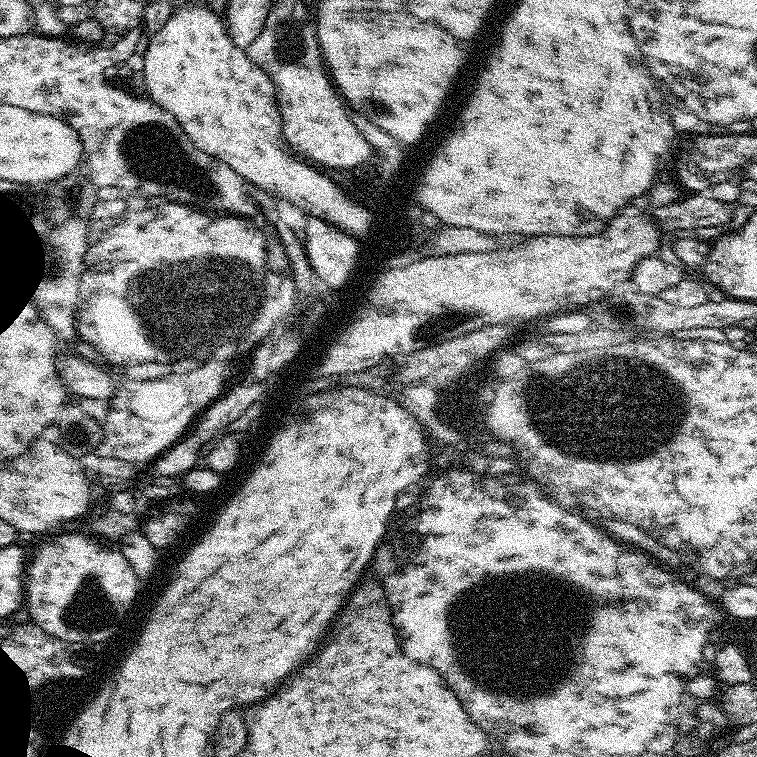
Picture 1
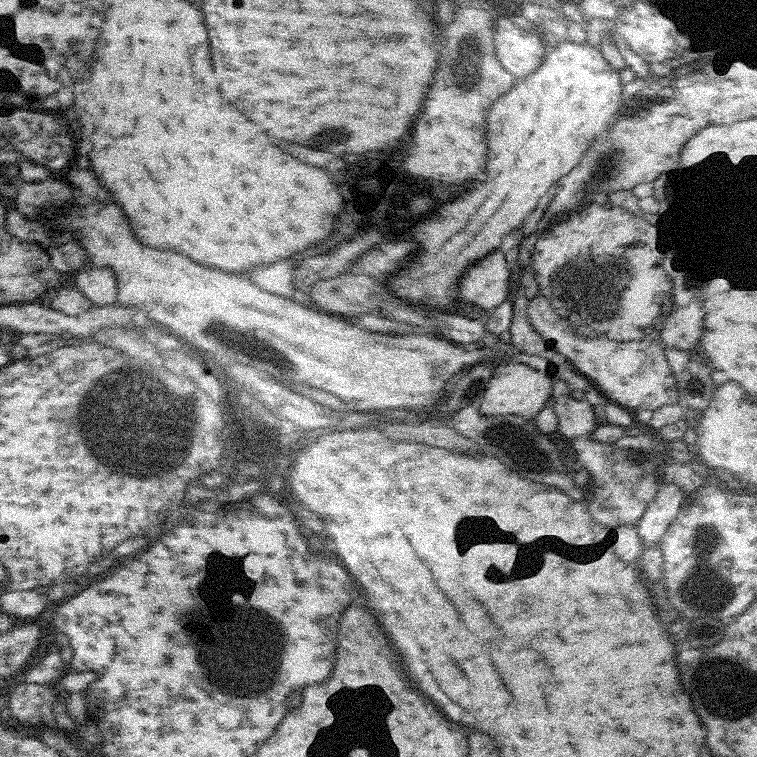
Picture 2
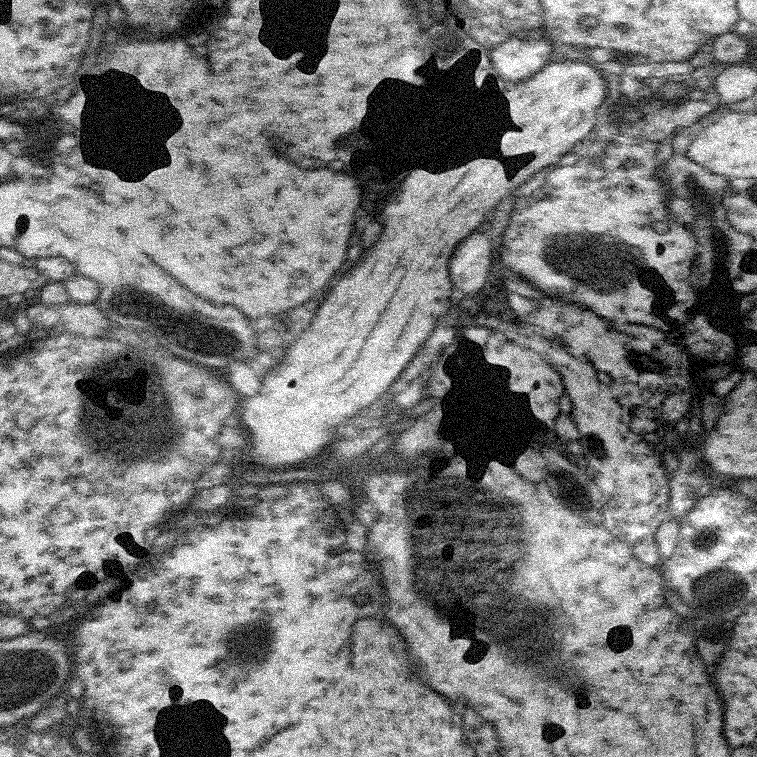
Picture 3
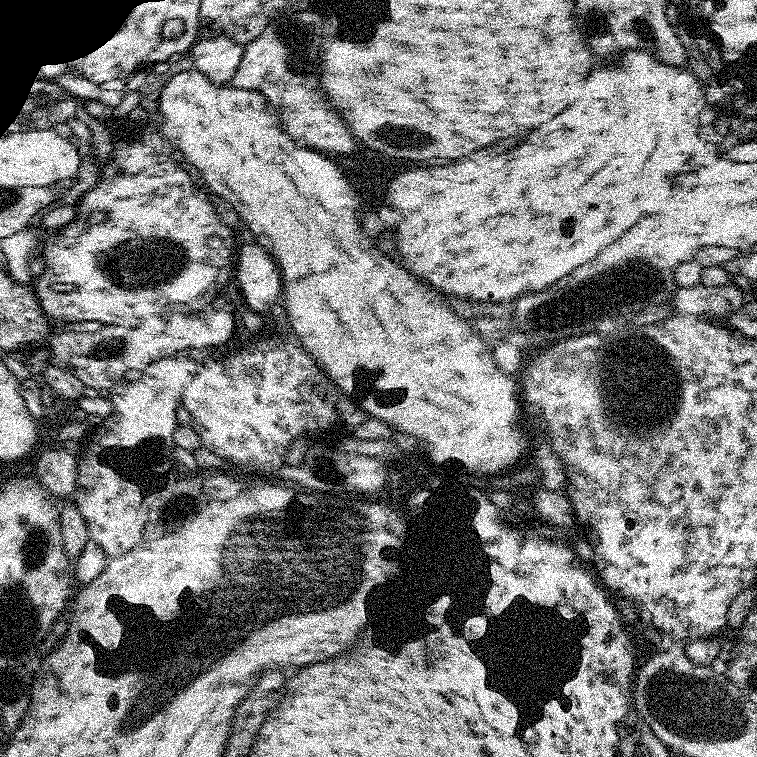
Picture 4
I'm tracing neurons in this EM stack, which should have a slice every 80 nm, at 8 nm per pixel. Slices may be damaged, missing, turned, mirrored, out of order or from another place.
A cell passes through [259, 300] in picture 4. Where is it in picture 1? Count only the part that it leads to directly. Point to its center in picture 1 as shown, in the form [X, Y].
[336, 255]

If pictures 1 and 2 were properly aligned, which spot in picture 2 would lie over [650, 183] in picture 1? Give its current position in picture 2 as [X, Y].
[100, 174]

